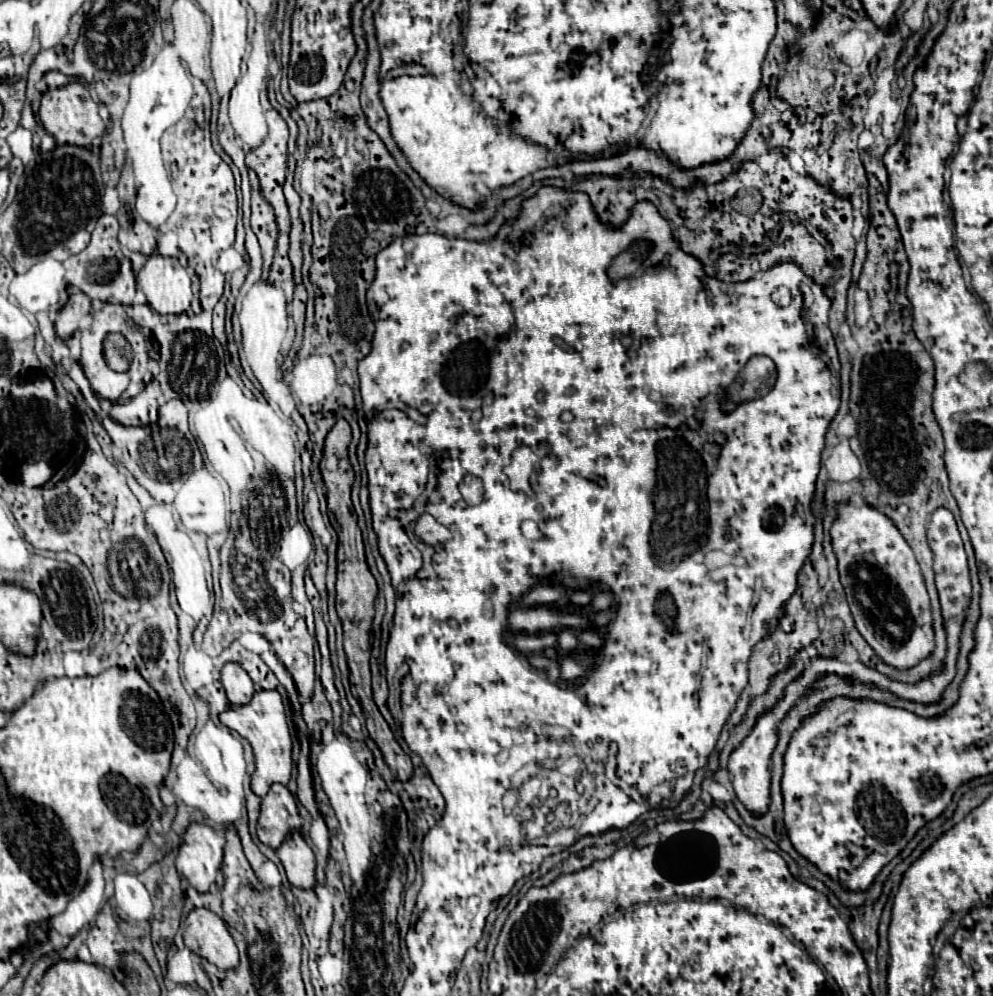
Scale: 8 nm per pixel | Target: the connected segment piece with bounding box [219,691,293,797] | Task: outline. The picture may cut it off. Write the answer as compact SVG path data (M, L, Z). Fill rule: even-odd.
M257 691L249 705L241 707L229 707L219 715L221 723L229 729L235 729L239 735L243 735L255 753L255 773L251 777L251 789L259 797L265 797L269 793L269 787L273 783L287 785L291 779L293 759L291 759L291 735L287 729L285 709L281 695L275 691Z

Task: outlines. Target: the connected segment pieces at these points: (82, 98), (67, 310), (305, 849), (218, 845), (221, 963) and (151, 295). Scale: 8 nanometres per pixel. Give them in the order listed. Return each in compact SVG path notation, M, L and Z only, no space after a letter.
M69 83L65 87L43 93L41 107L39 107L39 119L41 119L41 125L47 129L47 133L59 141L59 145L89 147L93 139L105 133L105 123L99 117L97 103L93 101L89 91L81 83Z
M73 293L67 301L67 305L59 311L59 319L55 323L57 329L57 337L59 339L69 339L77 329L79 329L79 321L91 311L91 299L85 293Z
M291 833L277 849L277 855L293 887L299 889L315 887L315 855L299 833Z
M189 825L179 855L175 859L179 875L183 875L199 893L207 893L223 861L225 835L209 825Z
M193 909L185 921L185 945L219 969L235 969L239 955L227 925L209 909Z
M153 253L137 275L149 305L161 313L183 313L191 303L191 279L177 258Z

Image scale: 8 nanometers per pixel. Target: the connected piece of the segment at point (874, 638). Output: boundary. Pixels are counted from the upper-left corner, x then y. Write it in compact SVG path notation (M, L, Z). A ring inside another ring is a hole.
M841 503L837 505L837 519L831 525L831 545L833 553L839 563L839 577L841 585L847 593L847 603L851 609L851 615L855 619L855 625L859 633L865 637L865 641L877 651L877 655L897 669L907 669L919 663L923 657L931 655L933 651L933 625L931 625L931 607L929 607L929 595L923 583L923 575L919 569L919 563L895 527L895 523L879 513L869 503Z

